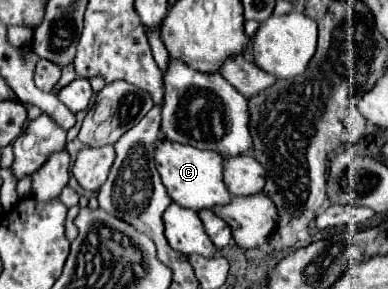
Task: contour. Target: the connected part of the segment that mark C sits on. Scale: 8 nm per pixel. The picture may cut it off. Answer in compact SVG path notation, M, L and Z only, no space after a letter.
M161 140L155 152L157 170L173 202L193 210L205 210L213 206L225 206L231 202L231 194L223 182L223 158L217 152L197 150L171 140Z

